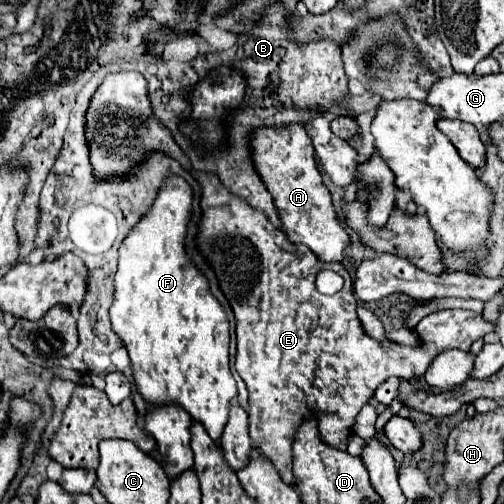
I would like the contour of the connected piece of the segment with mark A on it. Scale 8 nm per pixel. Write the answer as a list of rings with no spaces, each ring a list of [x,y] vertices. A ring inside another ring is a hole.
[[[302,124],[286,128],[258,128],[252,136],[254,164],[266,188],[274,196],[280,222],[286,236],[294,244],[306,244],[324,262],[344,262],[348,258],[350,236],[342,226],[332,196],[322,182],[322,174],[314,160],[314,146]]]

